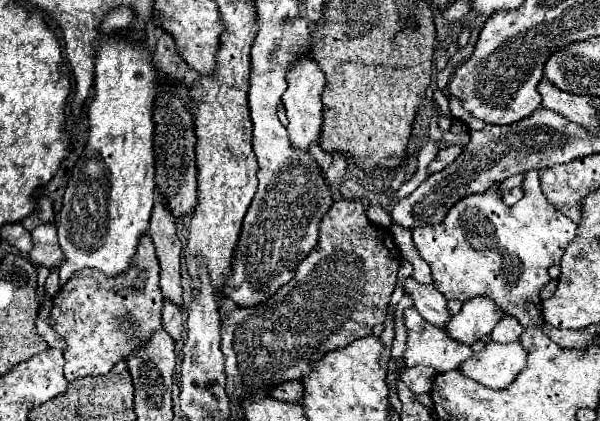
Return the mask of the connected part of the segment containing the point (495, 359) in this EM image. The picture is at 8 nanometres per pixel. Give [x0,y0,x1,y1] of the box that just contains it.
[459,342,527,388]

